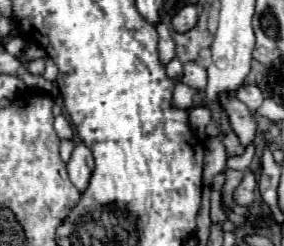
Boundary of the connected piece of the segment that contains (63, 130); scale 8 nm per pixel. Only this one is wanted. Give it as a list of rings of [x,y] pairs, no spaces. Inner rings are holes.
[[[57,115],[57,117],[55,117],[55,131],[57,131],[57,135],[59,135],[61,139],[71,139],[71,135],[73,135],[69,121],[67,121],[63,115]]]

